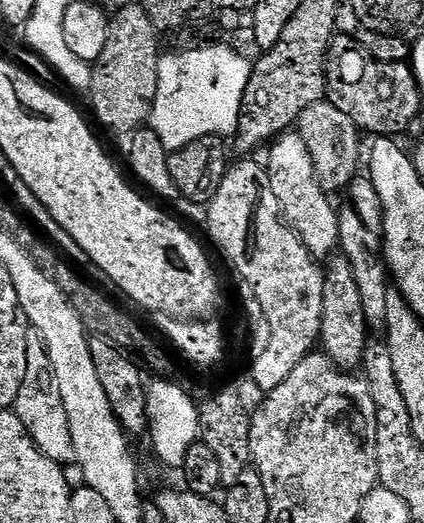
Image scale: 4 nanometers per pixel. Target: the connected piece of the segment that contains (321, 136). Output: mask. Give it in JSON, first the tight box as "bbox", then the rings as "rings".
{"bbox":[296,100,364,195],"rings":[[[320,100],[312,103],[302,112],[296,122],[296,131],[304,139],[308,147],[308,155],[312,155],[312,167],[314,178],[320,183],[320,187],[328,195],[335,195],[347,188],[355,177],[359,176],[358,160],[363,160],[364,145],[362,149],[363,134],[354,126],[352,119],[340,111],[328,100]]]}

